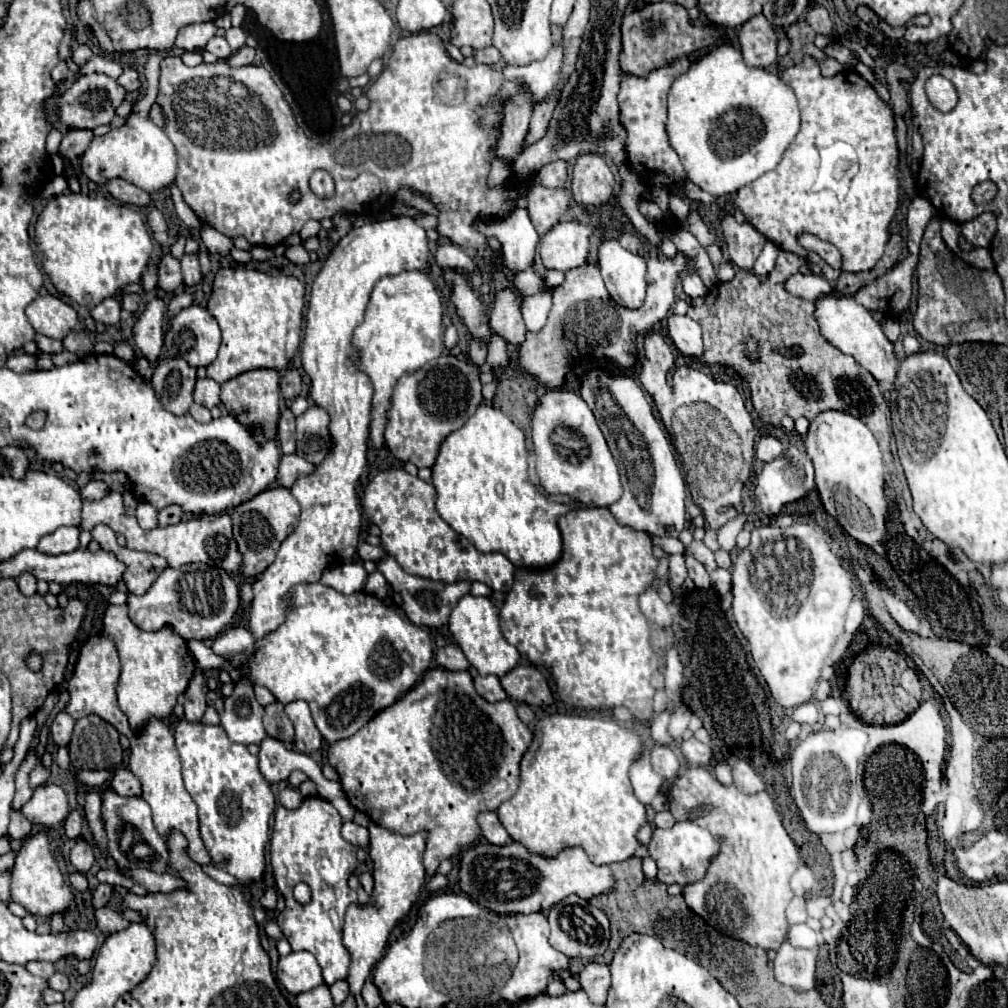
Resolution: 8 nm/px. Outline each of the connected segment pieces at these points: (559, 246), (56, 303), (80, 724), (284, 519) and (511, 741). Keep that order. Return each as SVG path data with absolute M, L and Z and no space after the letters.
M560 222L540 238L540 258L548 270L568 272L586 264L592 228L580 222Z
M50 294L38 296L34 302L30 302L26 316L38 334L56 340L62 340L78 324L76 310Z
M94 714L76 722L68 752L72 766L78 770L106 770L122 764L120 734Z
M272 486L254 498L238 504L232 510L232 526L234 526L234 540L238 544L238 552L242 554L242 566L240 572L246 578L260 576L276 558L276 552L282 544L282 540L294 530L298 524L300 506L290 494L288 488Z
M432 668L416 688L378 712L354 736L330 744L328 762L338 772L348 802L374 824L402 836L422 830L428 832L424 868L428 876L434 876L442 860L460 856L466 848L478 842L482 836L478 830L478 814L496 812L502 802L516 794L520 760L530 744L532 732L518 718L510 700L490 704L478 696L468 672Z

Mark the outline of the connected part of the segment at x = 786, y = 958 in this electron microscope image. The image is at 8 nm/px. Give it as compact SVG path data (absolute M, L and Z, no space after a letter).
M786 938L774 958L776 980L794 988L796 992L808 992L816 984L814 972L816 972L816 952L796 948Z

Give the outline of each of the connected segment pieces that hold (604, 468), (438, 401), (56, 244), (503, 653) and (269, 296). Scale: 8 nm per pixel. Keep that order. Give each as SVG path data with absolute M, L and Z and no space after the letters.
M564 388L546 390L532 412L532 442L536 454L536 472L548 494L574 496L584 506L610 506L622 496L620 474L604 434L588 408L574 392Z
M446 354L430 360L418 372L402 376L394 388L392 414L386 426L388 450L398 460L412 462L418 468L432 466L440 442L458 430L476 412L482 400L482 384L474 364Z
M102 195L56 196L38 216L34 238L54 288L86 308L100 304L126 284L140 282L152 252L152 236L142 216Z
M472 594L462 596L456 608L452 610L448 630L452 632L458 646L466 654L468 662L478 670L480 676L494 674L500 678L520 662L520 652L516 650L516 646L508 644L506 638L502 636L502 630L498 624L498 608L488 598L472 596Z
M244 266L220 268L214 276L208 312L218 320L222 344L216 360L208 366L208 376L226 382L242 372L270 368L284 370L296 356L302 332L304 284L294 276L268 276Z

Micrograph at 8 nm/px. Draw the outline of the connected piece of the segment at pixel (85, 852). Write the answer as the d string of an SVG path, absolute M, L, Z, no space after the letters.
M88 838L76 840L76 846L70 852L70 862L78 872L88 872L96 862L92 840L88 840Z

